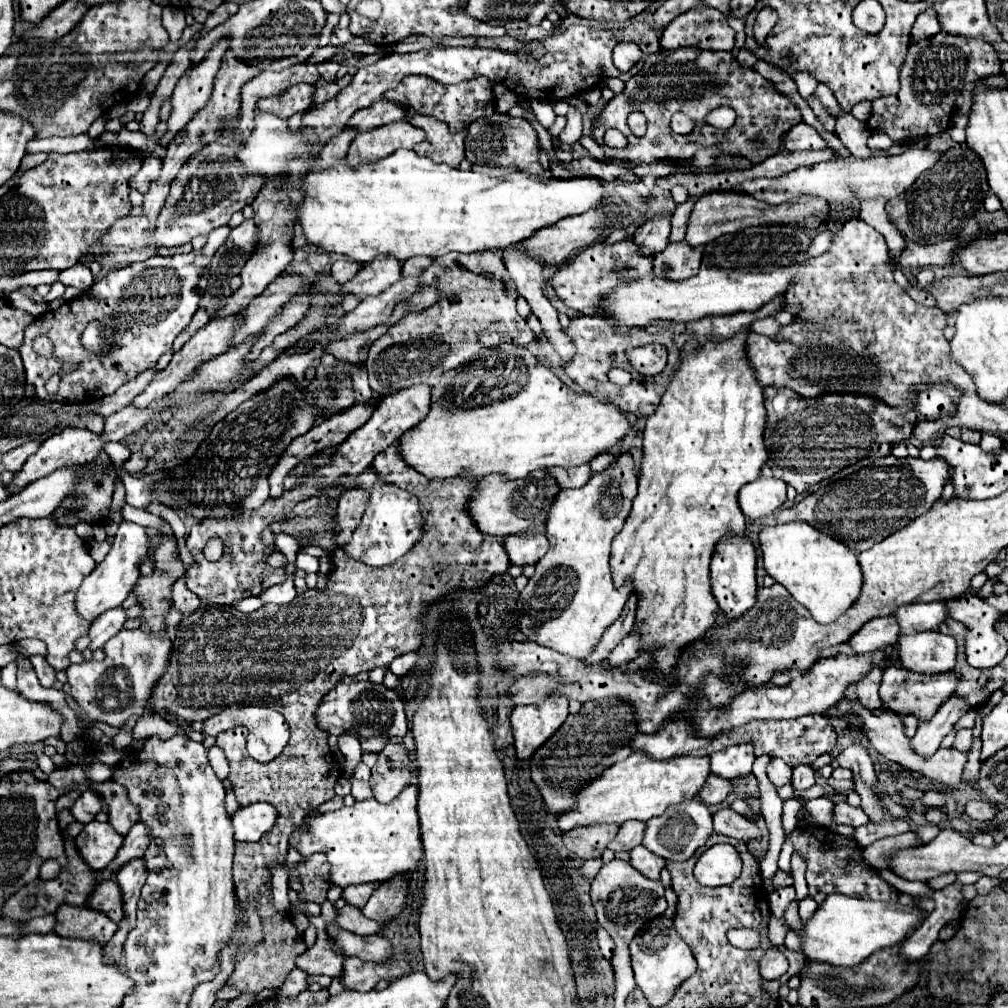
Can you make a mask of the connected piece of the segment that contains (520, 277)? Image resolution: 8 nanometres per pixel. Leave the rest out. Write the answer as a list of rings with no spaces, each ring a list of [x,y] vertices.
[[[509,244],[507,248],[503,248],[501,254],[503,254],[503,262],[505,262],[505,266],[507,266],[509,276],[511,276],[511,280],[513,280],[515,286],[517,286],[517,292],[529,302],[533,314],[539,318],[539,322],[541,322],[545,334],[547,334],[549,340],[553,342],[553,348],[559,352],[559,356],[561,356],[563,360],[571,360],[571,356],[575,354],[575,346],[571,344],[571,340],[567,340],[567,334],[563,332],[561,324],[559,324],[559,320],[557,320],[557,310],[549,304],[549,300],[547,300],[545,294],[543,294],[543,292],[545,292],[545,284],[547,284],[547,280],[545,280],[545,266],[543,266],[539,260],[535,260],[533,256],[527,256],[527,252],[525,252],[519,244]]]

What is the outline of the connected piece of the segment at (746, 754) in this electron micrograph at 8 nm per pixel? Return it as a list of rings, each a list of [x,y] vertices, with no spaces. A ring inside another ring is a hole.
[[[753,742],[749,744],[737,744],[737,746],[727,746],[725,750],[719,750],[711,754],[711,772],[721,776],[721,778],[741,778],[751,772],[753,760],[755,760],[755,746]]]

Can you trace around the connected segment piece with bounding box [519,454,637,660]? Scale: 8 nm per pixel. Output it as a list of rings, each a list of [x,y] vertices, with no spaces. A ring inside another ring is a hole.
[[[621,454],[613,464],[609,464],[599,474],[591,476],[591,480],[581,488],[569,488],[561,490],[553,502],[553,508],[549,512],[547,520],[547,540],[549,550],[535,566],[535,574],[521,592],[521,632],[537,642],[537,644],[549,644],[549,648],[569,654],[577,660],[587,658],[587,654],[593,652],[595,644],[601,640],[603,632],[609,628],[611,622],[617,620],[621,614],[629,592],[625,588],[617,588],[613,584],[611,568],[609,568],[609,556],[611,556],[611,540],[615,532],[623,526],[631,502],[637,494],[637,470],[631,454]],[[569,574],[577,574],[577,590],[573,592],[573,598],[569,602]]]

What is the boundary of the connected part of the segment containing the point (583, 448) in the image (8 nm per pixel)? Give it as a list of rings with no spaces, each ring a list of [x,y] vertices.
[[[507,342],[491,348],[491,352],[475,356],[475,360],[469,360],[451,372],[445,372],[435,384],[435,404],[431,404],[431,412],[399,442],[405,462],[427,478],[451,478],[461,474],[483,478],[491,472],[499,472],[515,480],[525,478],[539,468],[565,468],[589,462],[595,454],[613,448],[629,432],[631,422],[617,404],[599,394],[571,388],[529,350]]]

